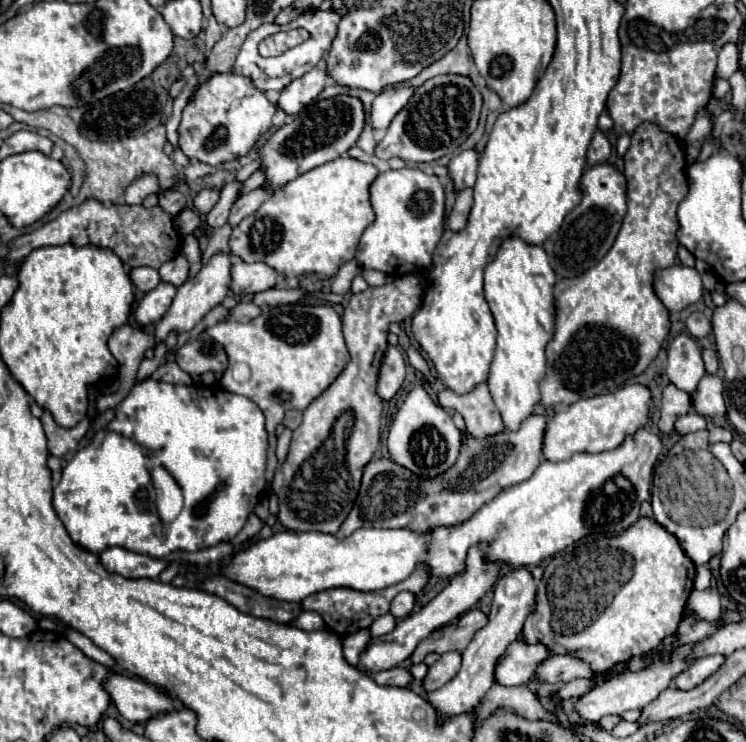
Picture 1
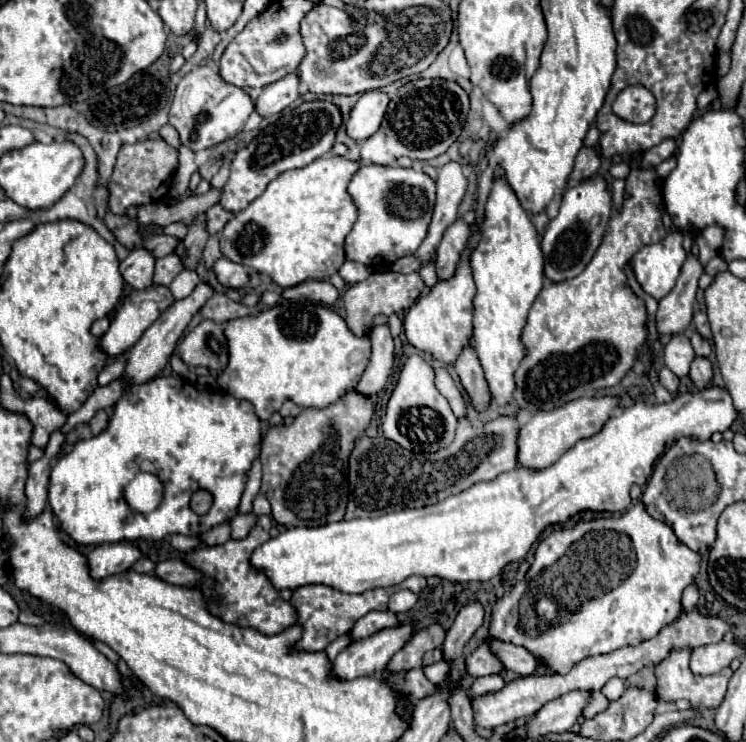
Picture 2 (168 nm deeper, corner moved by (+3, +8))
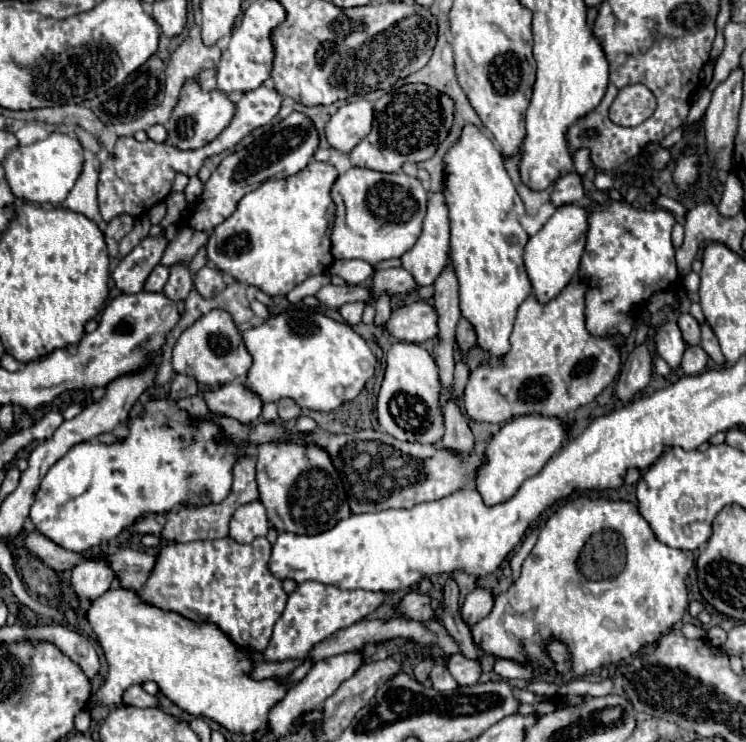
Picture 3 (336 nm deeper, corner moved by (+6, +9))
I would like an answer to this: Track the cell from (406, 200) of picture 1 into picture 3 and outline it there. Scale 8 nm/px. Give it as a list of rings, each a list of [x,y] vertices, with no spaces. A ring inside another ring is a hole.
[[[350,168],[340,174],[330,190],[336,206],[332,228],[332,256],[336,260],[360,258],[376,266],[388,258],[400,258],[418,240],[422,218],[426,216],[426,190],[418,178],[400,174],[384,174],[368,168]]]

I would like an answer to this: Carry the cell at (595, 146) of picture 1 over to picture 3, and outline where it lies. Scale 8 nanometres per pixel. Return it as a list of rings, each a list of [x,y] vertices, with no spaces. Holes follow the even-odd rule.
[[[570,172],[566,176],[560,176],[554,184],[554,190],[550,194],[550,202],[558,208],[564,204],[580,204],[584,200],[584,188],[582,178],[576,172]]]

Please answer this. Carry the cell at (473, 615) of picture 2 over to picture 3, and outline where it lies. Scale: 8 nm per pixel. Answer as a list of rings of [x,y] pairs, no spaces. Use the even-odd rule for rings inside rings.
[[[476,588],[466,596],[460,612],[462,612],[462,618],[466,624],[474,624],[474,622],[480,622],[482,618],[486,618],[490,614],[492,606],[494,606],[494,594],[486,588]]]

